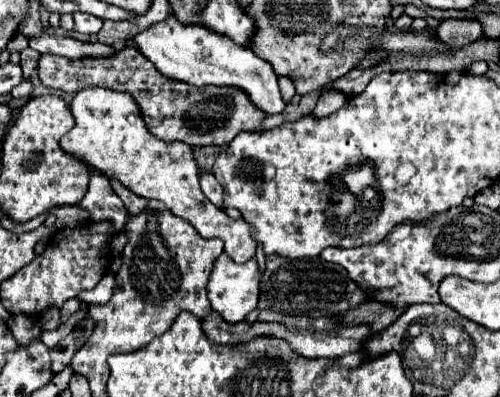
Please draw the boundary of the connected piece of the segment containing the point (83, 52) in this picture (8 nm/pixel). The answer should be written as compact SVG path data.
M45 30L39 38L29 38L29 46L41 54L57 54L67 58L105 58L117 54L113 46L101 42L81 42L65 36L49 36Z

